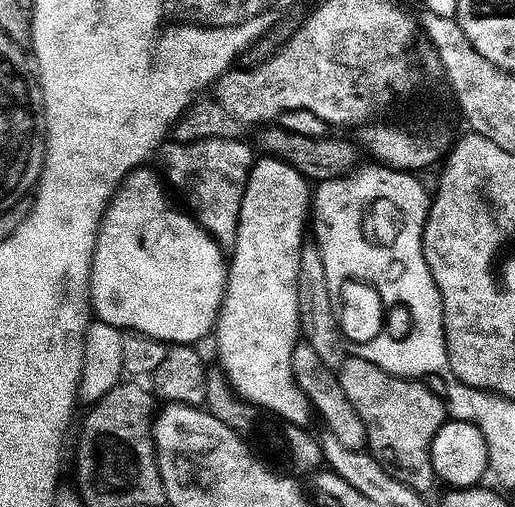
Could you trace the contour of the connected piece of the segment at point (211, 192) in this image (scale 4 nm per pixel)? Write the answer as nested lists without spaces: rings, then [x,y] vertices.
[[[202,140],[193,144],[180,144],[171,142],[165,144],[160,152],[162,159],[161,172],[167,182],[176,190],[184,193],[188,200],[187,208],[190,210],[196,222],[215,239],[221,247],[235,246],[238,239],[238,223],[242,215],[242,199],[246,195],[249,175],[256,162],[255,150],[246,145],[243,140]]]

